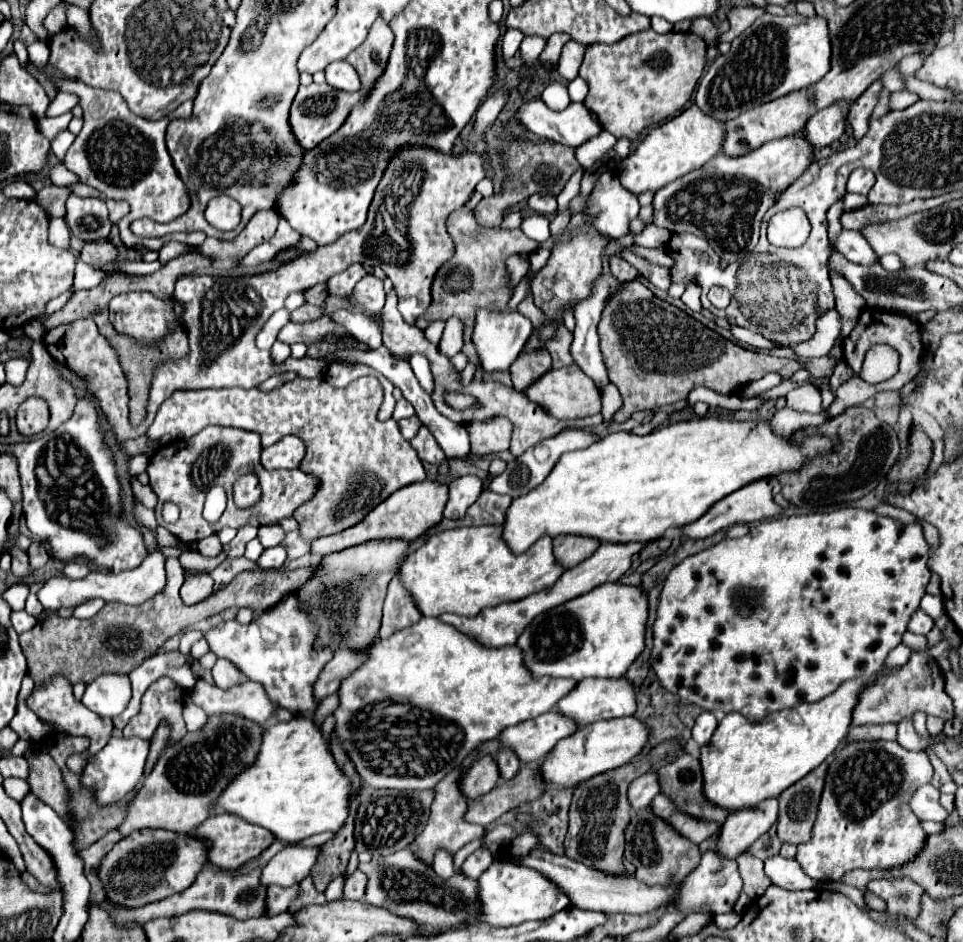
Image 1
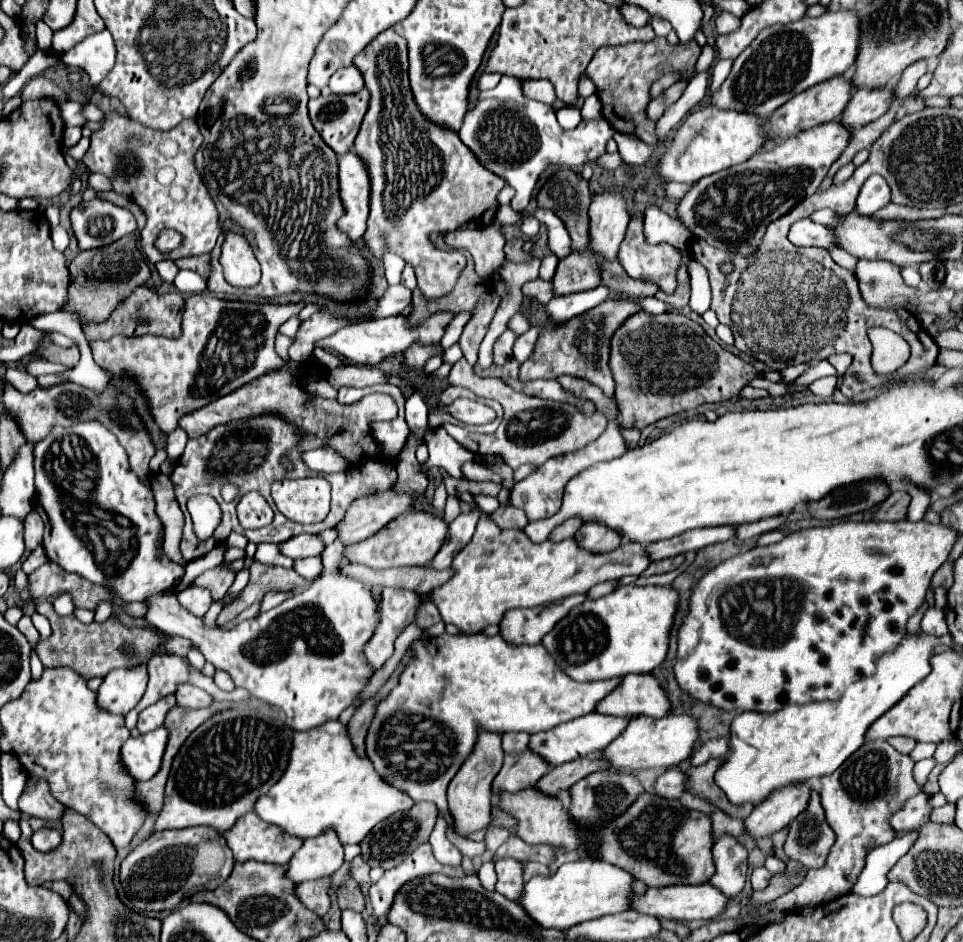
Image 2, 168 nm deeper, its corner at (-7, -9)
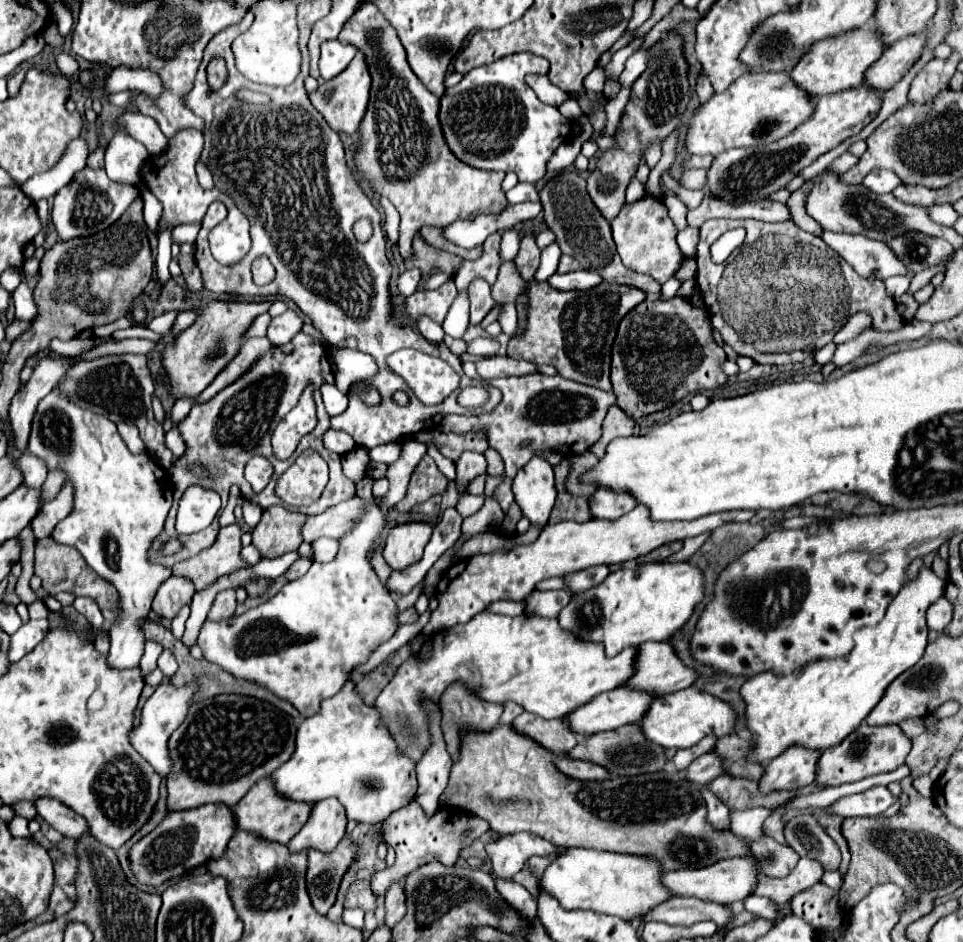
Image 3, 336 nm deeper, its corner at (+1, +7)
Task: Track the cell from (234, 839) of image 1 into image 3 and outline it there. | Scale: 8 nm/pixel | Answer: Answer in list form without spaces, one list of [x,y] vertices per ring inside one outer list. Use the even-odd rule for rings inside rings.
[[[269,778],[259,780],[243,798],[237,806],[233,806],[233,818],[237,824],[237,830],[245,830],[251,832],[263,840],[269,842],[279,842],[279,844],[287,844],[299,830],[301,826],[307,822],[311,812],[311,804],[303,804],[303,802],[293,802],[287,798],[277,796],[273,784]]]

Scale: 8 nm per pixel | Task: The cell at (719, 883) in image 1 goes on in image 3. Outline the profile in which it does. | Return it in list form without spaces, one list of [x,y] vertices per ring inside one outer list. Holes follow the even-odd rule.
[[[703,792],[703,798],[707,802],[707,820],[715,830],[731,830],[729,824],[729,808],[717,800],[717,796],[713,796],[711,792]]]

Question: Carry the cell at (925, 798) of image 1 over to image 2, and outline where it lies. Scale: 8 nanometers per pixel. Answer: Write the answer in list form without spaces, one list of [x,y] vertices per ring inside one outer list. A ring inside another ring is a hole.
[[[925,792],[915,794],[909,798],[891,818],[889,824],[893,830],[917,830],[921,824],[925,824],[931,816],[929,808],[929,796]]]

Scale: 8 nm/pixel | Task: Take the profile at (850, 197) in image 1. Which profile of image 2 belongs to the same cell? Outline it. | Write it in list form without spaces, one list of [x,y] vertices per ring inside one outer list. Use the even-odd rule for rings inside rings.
[[[829,209],[818,210],[807,218],[815,223],[823,224],[828,227],[831,224],[839,224],[839,222],[841,222],[841,217],[835,212],[829,211]]]

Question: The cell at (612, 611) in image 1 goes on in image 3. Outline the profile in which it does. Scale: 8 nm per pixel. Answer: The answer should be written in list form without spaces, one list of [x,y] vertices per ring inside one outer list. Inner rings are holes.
[[[653,562],[641,568],[621,568],[611,572],[607,580],[585,592],[573,594],[571,602],[559,612],[557,622],[563,630],[573,632],[585,642],[599,642],[607,656],[619,654],[623,648],[639,646],[643,642],[663,642],[679,630],[691,616],[693,608],[703,598],[703,576],[687,564]]]

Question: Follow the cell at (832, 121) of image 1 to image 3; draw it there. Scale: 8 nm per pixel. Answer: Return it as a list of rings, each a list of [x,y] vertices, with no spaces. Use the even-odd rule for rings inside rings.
[[[907,36],[887,48],[877,62],[865,72],[865,84],[877,92],[891,90],[921,56],[925,40],[921,36]]]

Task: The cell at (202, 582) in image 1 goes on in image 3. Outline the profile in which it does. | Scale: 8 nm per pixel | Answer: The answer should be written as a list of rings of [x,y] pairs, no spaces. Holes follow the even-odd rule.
[[[171,576],[159,586],[153,600],[153,610],[163,618],[175,618],[183,606],[191,604],[193,594],[195,586],[191,580],[181,576]]]

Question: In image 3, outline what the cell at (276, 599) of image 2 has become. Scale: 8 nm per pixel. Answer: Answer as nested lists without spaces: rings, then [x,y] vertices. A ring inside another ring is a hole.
[[[302,556],[284,574],[284,577],[288,581],[296,580],[297,578],[300,578],[301,576],[303,576],[310,568],[310,566],[311,566],[311,562],[308,559],[306,559],[306,557]]]

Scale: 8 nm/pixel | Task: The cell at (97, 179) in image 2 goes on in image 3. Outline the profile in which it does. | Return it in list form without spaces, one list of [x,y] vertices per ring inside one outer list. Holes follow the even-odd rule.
[[[115,134],[105,148],[105,172],[113,182],[137,184],[141,180],[139,168],[149,160],[149,152],[137,140],[121,134]]]

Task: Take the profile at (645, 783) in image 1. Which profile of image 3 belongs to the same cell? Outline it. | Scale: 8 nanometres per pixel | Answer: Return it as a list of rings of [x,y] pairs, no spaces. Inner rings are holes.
[[[705,754],[699,756],[697,760],[693,760],[693,764],[689,764],[689,768],[683,772],[687,780],[695,782],[695,784],[705,784],[711,782],[713,778],[723,774],[721,768],[721,758],[717,758],[715,754]]]

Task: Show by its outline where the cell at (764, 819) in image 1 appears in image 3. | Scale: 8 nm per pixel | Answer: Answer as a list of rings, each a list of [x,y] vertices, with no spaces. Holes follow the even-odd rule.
[[[789,748],[765,766],[759,780],[761,794],[771,794],[775,790],[799,790],[815,782],[815,762],[819,752],[809,752],[805,748]]]

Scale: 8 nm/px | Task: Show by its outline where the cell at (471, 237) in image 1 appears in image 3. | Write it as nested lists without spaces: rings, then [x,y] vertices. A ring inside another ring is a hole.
[[[415,234],[415,242],[413,242],[413,248],[415,248],[415,254],[413,258],[409,258],[405,262],[405,266],[408,268],[419,268],[423,278],[427,274],[431,274],[431,270],[437,270],[437,272],[443,272],[447,276],[455,276],[459,272],[459,266],[461,266],[461,256],[457,254],[451,254],[451,252],[445,252],[445,250],[437,250],[433,246],[429,246],[421,234]]]

